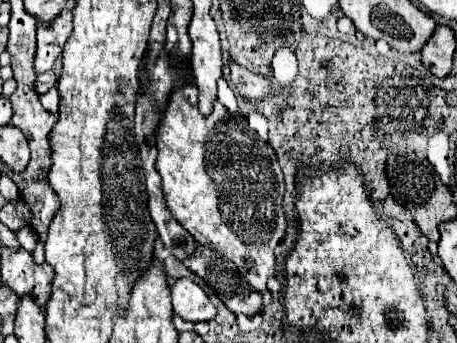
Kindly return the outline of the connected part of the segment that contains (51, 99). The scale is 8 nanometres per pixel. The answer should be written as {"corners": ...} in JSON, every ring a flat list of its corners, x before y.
{"corners":[[50,88,46,94,42,94,40,102,48,112,56,114,58,112,58,92,56,92,56,88]]}

